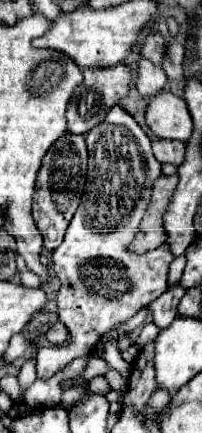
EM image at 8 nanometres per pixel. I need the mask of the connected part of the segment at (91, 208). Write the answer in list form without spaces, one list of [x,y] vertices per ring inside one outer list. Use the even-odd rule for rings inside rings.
[[[114,107],[104,123],[86,133],[86,145],[90,155],[86,191],[62,245],[52,253],[54,271],[62,281],[56,297],[58,317],[68,327],[72,345],[62,353],[38,349],[38,379],[50,379],[72,359],[92,353],[108,331],[124,325],[142,307],[162,295],[168,287],[168,267],[174,261],[168,247],[158,247],[142,255],[134,255],[128,249],[148,209],[152,185],[162,177],[162,163],[154,157],[146,131],[130,113]]]

